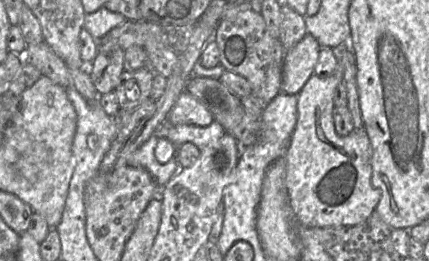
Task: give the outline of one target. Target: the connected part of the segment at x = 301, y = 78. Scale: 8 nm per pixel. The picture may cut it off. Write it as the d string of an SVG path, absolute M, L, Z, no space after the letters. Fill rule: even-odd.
M309 33L293 48L285 52L281 91L299 94L305 83L314 74L321 46Z

